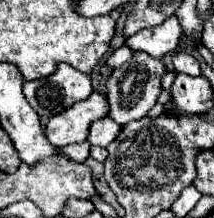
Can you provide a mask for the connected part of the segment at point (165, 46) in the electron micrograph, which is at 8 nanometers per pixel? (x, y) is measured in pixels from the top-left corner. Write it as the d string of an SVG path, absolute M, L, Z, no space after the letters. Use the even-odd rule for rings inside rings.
M171 16L165 24L149 28L149 30L141 30L139 34L127 38L125 44L131 46L133 50L143 50L153 58L163 60L167 54L171 54L177 48L181 34L183 32L177 18Z

